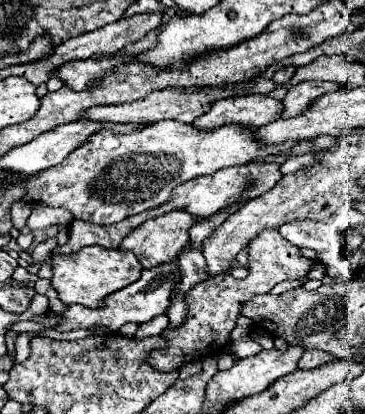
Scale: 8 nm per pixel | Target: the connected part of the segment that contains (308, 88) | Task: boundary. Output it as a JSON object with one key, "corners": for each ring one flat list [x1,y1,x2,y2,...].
{"corners":[[303,81,299,85,289,87,289,93,285,95,283,103,283,111,281,117,295,117,297,113,305,111,309,107,309,103,329,91,339,89,337,83,327,83,327,81]]}

